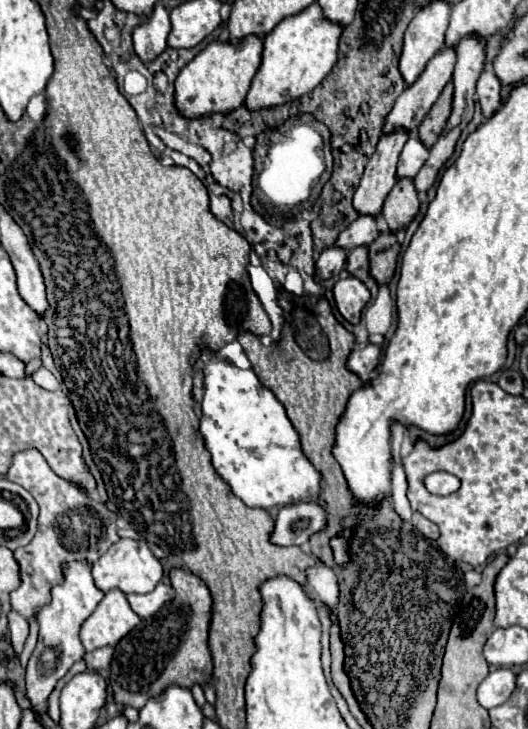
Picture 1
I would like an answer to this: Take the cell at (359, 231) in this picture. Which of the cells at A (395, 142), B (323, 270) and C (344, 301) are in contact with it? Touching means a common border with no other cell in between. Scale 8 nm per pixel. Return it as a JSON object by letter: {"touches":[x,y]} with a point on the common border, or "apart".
{"A":{"touches":[368,213]},"B":{"touches":[341,247]},"C":"apart"}

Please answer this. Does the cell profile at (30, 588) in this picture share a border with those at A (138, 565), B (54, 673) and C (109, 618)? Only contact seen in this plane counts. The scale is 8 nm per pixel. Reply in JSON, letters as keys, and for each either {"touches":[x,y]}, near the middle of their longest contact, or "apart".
{"A":{"touches":[106,551]},"B":{"touches":[62,577]},"C":"apart"}

